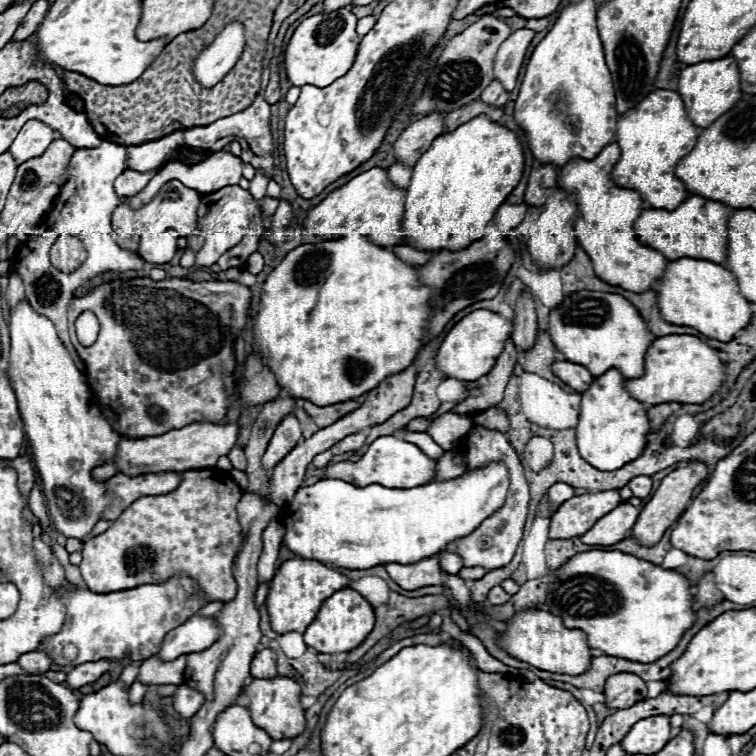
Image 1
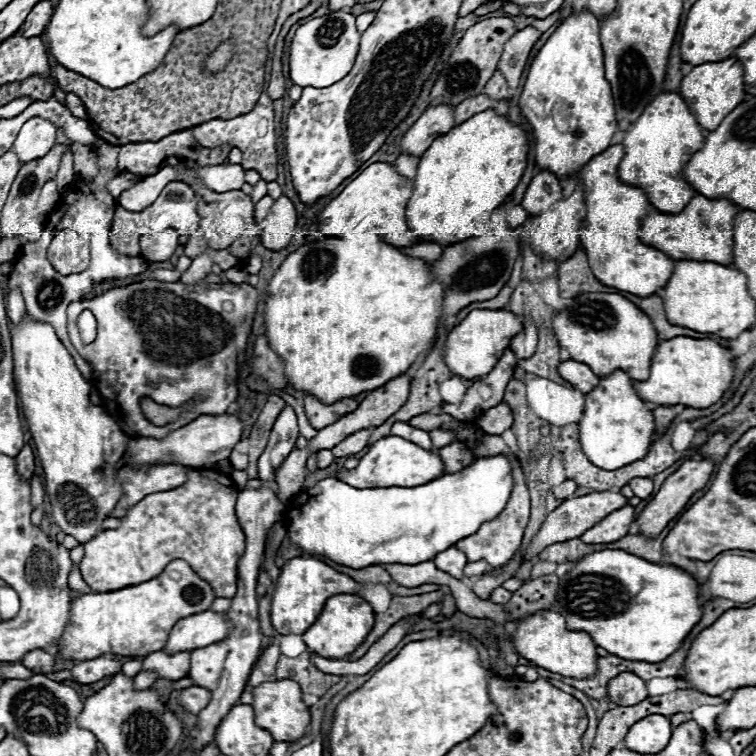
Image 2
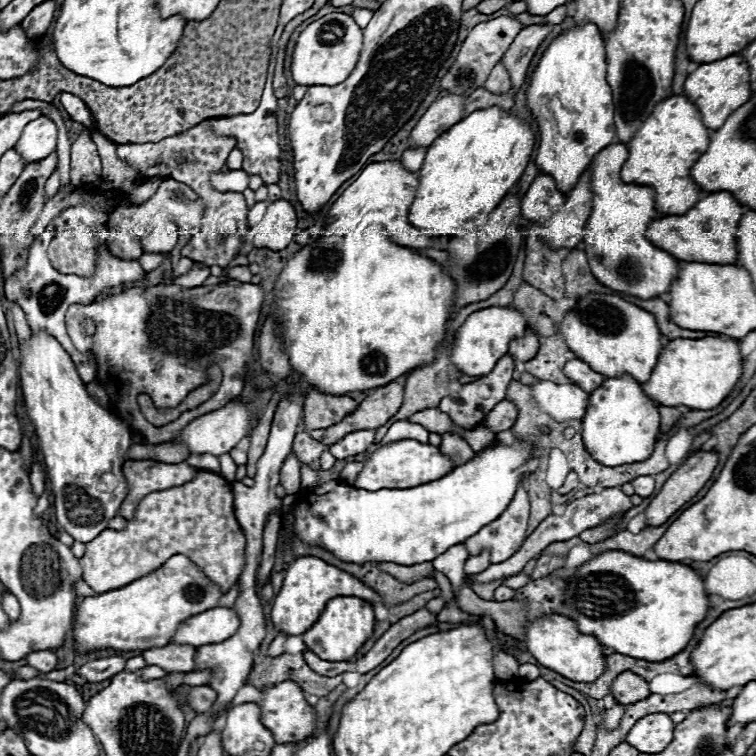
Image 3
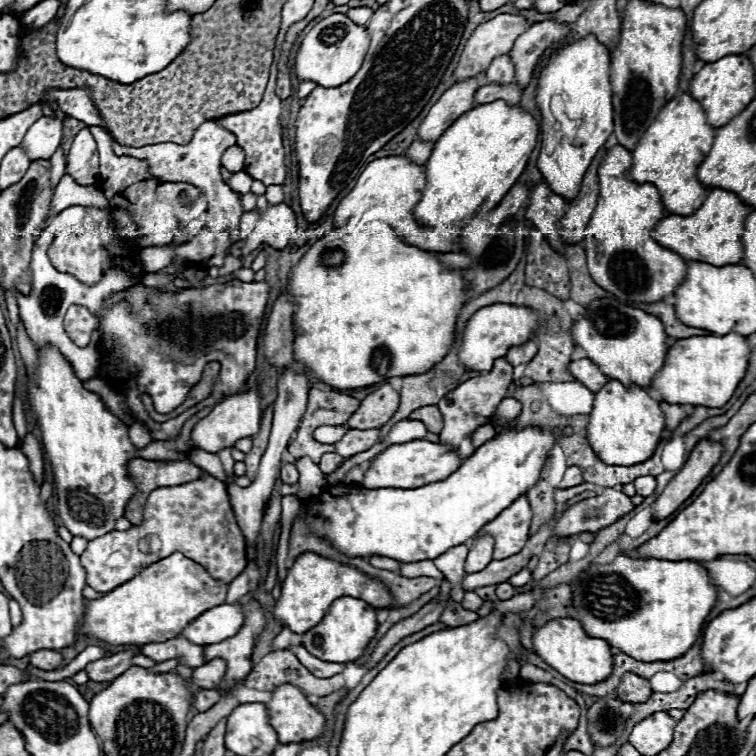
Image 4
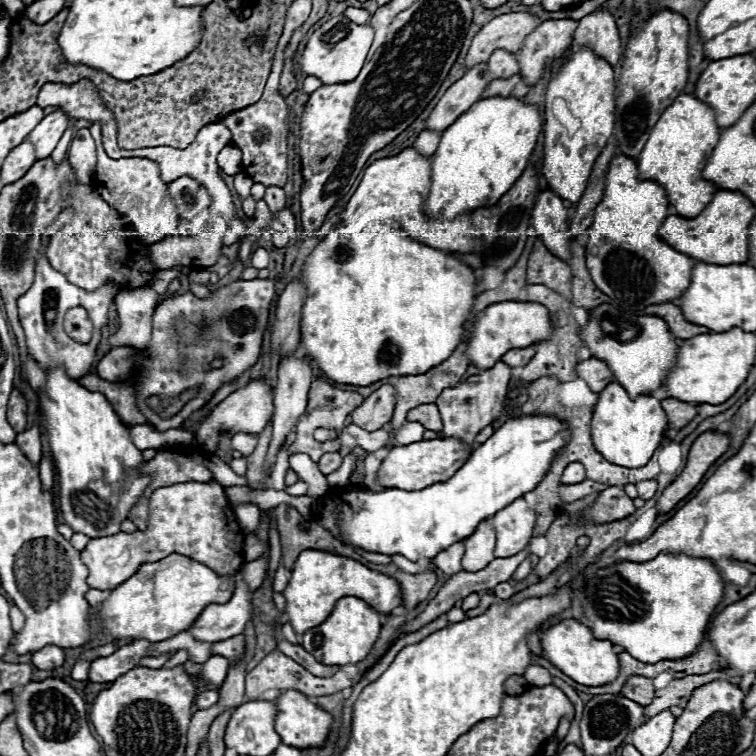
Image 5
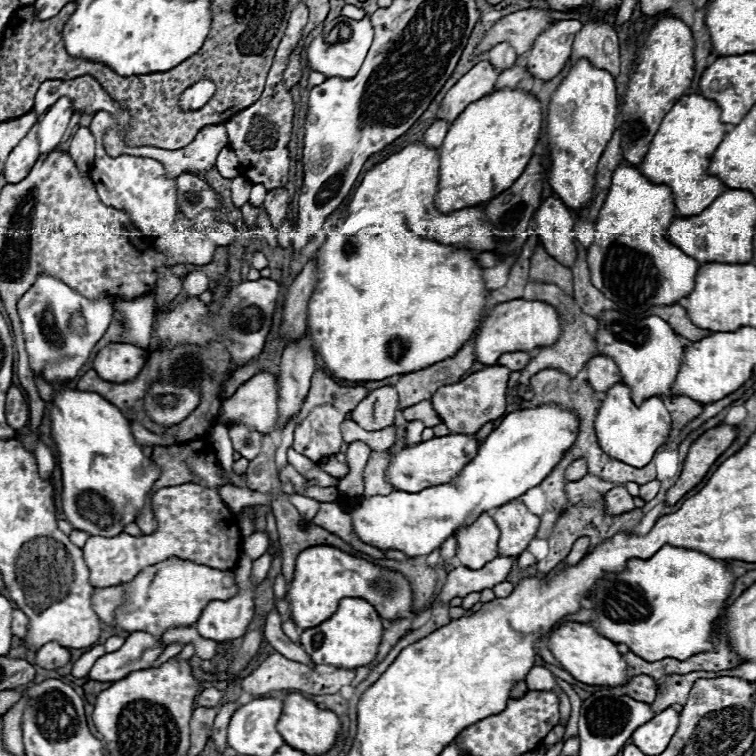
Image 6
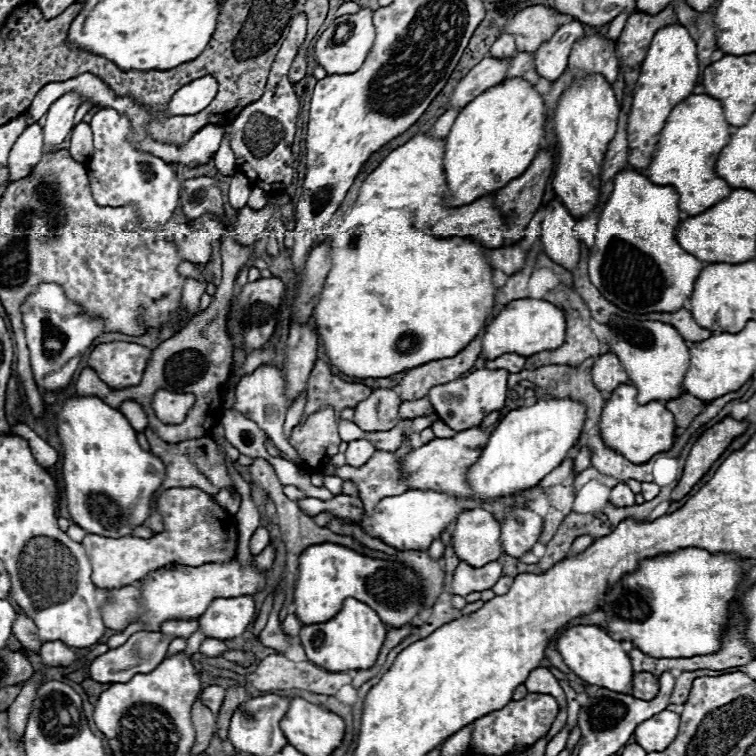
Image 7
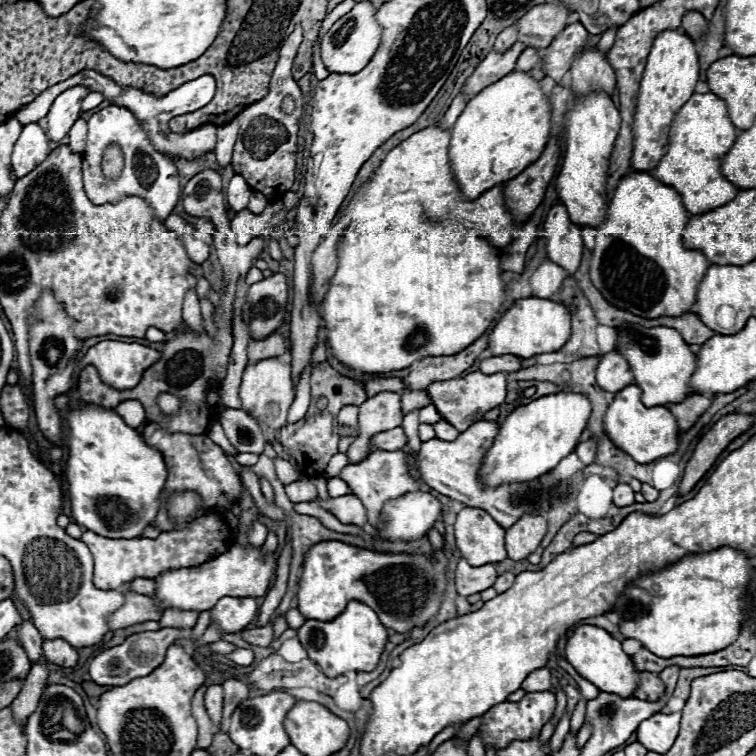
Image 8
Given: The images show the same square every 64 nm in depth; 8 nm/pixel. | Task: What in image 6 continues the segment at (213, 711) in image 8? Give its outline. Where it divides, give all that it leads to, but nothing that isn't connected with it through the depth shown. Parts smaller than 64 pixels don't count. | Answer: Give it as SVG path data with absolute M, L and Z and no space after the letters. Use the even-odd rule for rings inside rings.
M206 688L206 690L202 690L202 694L198 696L196 704L198 704L198 706L206 706L206 708L216 708L216 706L220 706L222 698L224 698L224 692L222 692L222 690L218 690L218 688Z

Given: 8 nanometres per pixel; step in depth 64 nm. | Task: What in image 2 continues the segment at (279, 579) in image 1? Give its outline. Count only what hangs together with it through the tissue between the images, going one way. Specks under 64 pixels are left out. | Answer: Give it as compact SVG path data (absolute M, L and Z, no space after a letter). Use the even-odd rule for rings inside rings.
M294 558L286 562L272 596L270 620L274 630L278 634L302 634L302 630L306 630L306 626L318 618L322 602L334 594L360 594L360 584L316 558Z

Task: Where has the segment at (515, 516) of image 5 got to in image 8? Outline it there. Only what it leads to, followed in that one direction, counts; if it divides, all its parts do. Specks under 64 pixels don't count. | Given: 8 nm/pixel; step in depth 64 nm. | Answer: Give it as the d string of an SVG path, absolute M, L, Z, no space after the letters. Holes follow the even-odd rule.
M522 516L516 524L506 528L506 550L508 558L522 560L530 556L542 542L546 534L546 518L542 516Z

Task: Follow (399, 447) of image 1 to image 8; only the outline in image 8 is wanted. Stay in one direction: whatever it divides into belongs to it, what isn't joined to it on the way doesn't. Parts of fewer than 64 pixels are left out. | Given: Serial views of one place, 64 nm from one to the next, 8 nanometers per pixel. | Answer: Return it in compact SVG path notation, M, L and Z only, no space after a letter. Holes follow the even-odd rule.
M478 420L468 430L464 430L454 442L446 442L446 440L438 440L438 438L422 442L422 448L416 456L416 464L418 464L418 472L420 472L422 480L430 488L434 488L436 492L440 492L452 500L464 502L466 506L482 508L482 510L490 512L490 516L502 528L508 528L514 522L518 522L518 518L522 518L526 514L534 514L534 516L540 514L540 510L530 510L530 508L542 508L544 504L552 504L556 498L560 498L564 494L564 490L562 490L564 482L556 482L554 474L546 472L530 482L484 486L478 478L478 470L482 466L482 458L486 456L486 450L490 450L494 438L498 436L498 430L500 430L498 422Z

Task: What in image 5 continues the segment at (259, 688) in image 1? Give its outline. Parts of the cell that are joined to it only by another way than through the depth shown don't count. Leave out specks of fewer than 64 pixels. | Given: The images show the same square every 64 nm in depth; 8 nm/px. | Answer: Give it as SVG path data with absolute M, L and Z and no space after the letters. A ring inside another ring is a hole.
M286 690L280 694L276 708L276 732L284 744L300 750L324 746L330 734L332 714L312 704L298 690Z

